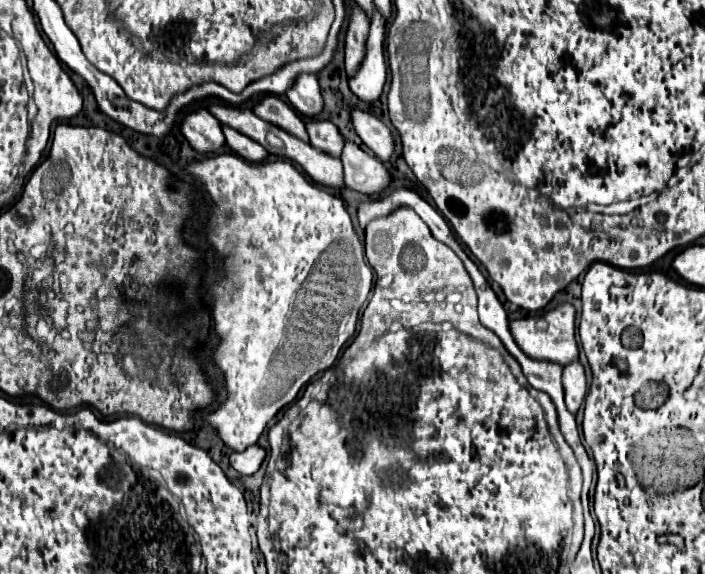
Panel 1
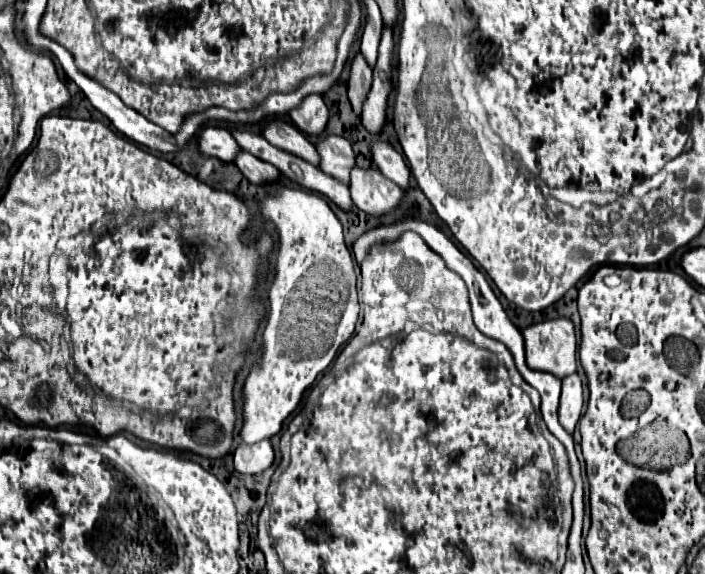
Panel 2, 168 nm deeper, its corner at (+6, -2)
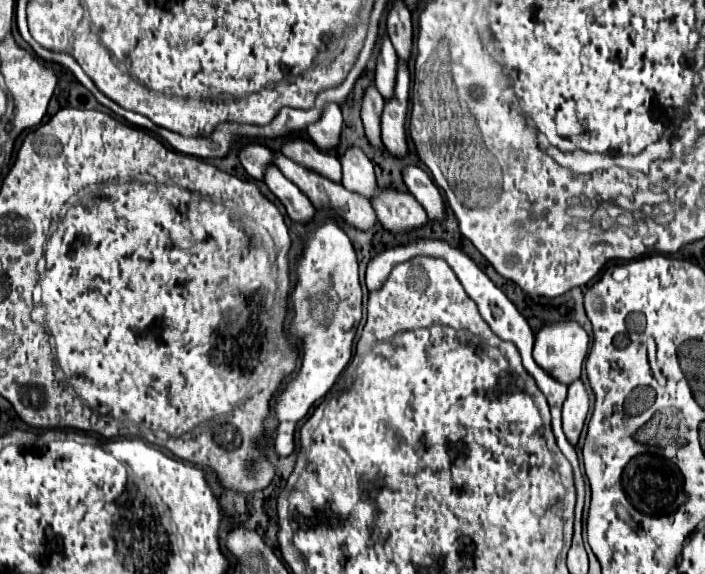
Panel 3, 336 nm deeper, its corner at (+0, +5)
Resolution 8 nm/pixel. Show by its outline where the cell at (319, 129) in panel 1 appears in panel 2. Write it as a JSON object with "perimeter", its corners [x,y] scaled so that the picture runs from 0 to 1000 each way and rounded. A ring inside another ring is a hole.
{"perimeter":[[[468,235],[448,256],[457,274],[454,294],[488,322],[496,322],[496,298],[505,291],[505,270],[496,246],[479,235]]]}

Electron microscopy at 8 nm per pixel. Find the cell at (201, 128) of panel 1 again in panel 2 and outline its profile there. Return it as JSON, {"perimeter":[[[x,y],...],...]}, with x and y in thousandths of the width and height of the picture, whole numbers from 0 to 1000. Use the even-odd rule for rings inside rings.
{"perimeter":[[[292,221],[284,235],[281,256],[284,256],[284,267],[309,274],[318,284],[332,284],[332,274],[338,270],[338,263],[343,263],[335,242],[329,239],[329,232],[315,221]]]}

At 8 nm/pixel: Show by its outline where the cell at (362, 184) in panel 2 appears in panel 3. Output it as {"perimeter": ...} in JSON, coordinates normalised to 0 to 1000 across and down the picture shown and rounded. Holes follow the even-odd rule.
{"perimeter":[[[533,328],[525,345],[539,390],[553,404],[573,404],[604,390],[604,369],[582,334],[562,328]]]}

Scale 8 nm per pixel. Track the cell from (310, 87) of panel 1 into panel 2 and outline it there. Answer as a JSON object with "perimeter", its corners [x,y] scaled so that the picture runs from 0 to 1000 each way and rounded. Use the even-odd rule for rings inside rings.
{"perimeter":[[[440,166],[428,176],[428,183],[411,193],[414,214],[434,235],[457,235],[465,214],[465,186],[454,166]]]}

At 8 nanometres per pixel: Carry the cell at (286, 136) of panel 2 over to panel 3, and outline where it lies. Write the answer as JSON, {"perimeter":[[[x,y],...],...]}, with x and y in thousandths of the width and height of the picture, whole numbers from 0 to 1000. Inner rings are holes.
{"perimeter":[[[409,240],[397,265],[403,265],[403,272],[409,272],[411,279],[420,279],[423,286],[431,286],[434,293],[465,307],[474,317],[482,317],[482,282],[477,272],[471,272],[468,265],[457,265],[451,261],[443,247],[431,244],[431,240]]]}

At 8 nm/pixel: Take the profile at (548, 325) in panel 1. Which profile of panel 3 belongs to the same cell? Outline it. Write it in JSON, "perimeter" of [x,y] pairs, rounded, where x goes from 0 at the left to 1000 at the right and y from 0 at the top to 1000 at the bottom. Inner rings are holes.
{"perimeter":[[[814,557],[774,564],[760,582],[757,627],[789,662],[809,669],[823,659],[834,596],[831,575]]]}

